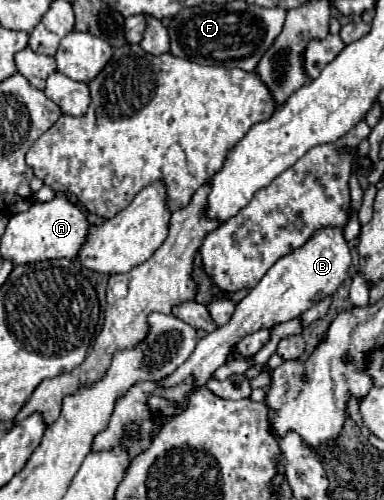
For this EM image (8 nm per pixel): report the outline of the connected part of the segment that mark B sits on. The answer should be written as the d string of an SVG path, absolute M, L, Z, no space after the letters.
M321 227L307 239L303 247L297 247L289 255L277 259L277 263L263 275L263 279L249 291L249 295L237 303L233 319L225 327L219 327L217 331L203 337L191 357L175 373L163 379L161 385L173 387L185 381L189 375L195 375L195 385L203 387L213 377L213 373L229 359L231 347L237 345L245 335L249 335L249 331L285 323L293 317L299 317L325 297L331 297L347 279L349 265L351 249L343 235L343 227Z

